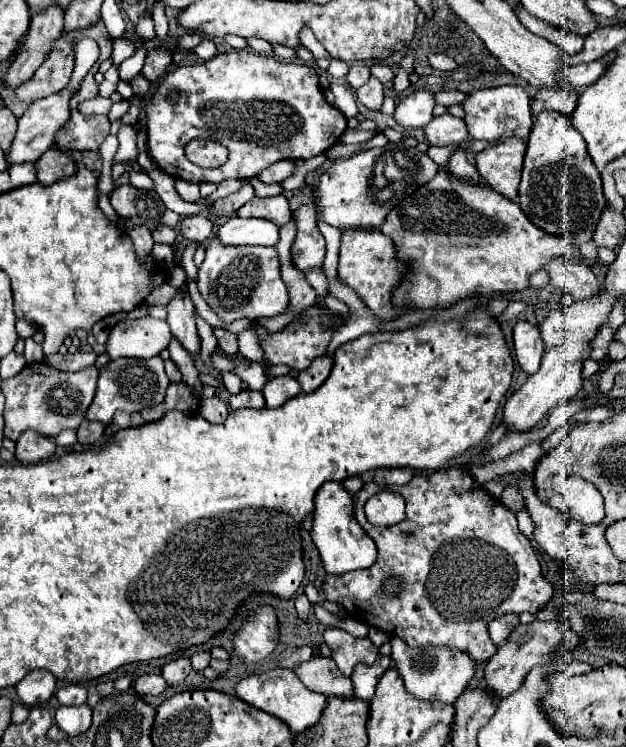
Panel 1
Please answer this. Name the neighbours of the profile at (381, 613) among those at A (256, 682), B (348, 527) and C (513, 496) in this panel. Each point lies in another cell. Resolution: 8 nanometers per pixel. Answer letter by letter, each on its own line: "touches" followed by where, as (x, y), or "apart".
A: apart
B: touches (368, 535)
C: touches (506, 506)

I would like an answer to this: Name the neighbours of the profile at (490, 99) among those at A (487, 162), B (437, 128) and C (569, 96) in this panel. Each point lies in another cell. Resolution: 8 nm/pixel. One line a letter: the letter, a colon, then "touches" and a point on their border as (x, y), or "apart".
A: touches (510, 136)
B: touches (467, 128)
C: touches (531, 110)

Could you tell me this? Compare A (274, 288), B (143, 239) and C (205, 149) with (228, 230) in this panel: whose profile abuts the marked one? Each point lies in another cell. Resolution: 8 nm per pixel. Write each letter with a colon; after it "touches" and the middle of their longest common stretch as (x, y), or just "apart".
A: touches (242, 245)
B: apart
C: apart

